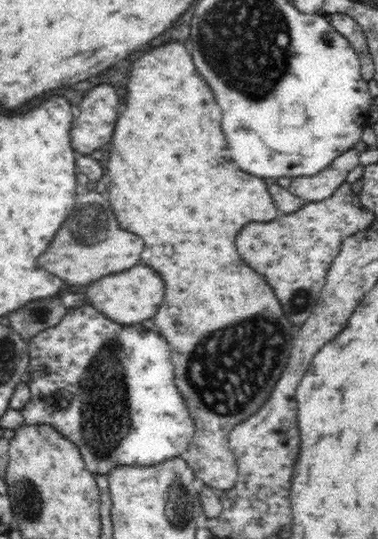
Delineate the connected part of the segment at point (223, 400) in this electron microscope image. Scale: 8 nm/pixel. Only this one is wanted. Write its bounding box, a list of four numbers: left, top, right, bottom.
[106,43,293,491]

